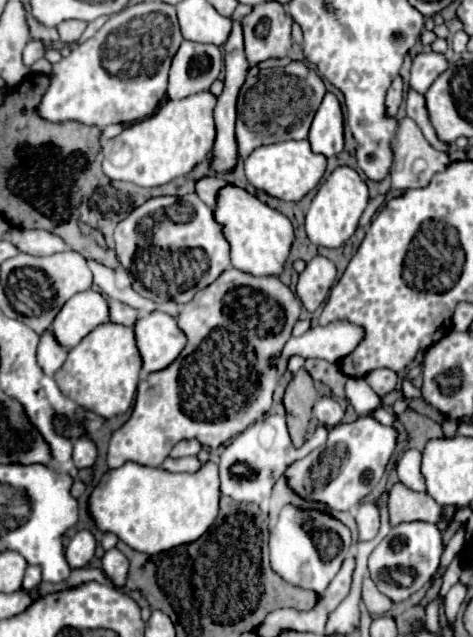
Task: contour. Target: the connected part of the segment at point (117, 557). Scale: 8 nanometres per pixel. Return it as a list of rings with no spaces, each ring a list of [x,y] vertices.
[[[110,548],[104,554],[102,566],[104,566],[104,574],[110,578],[112,584],[124,586],[126,574],[128,574],[128,560],[126,560],[126,556],[118,548]]]

